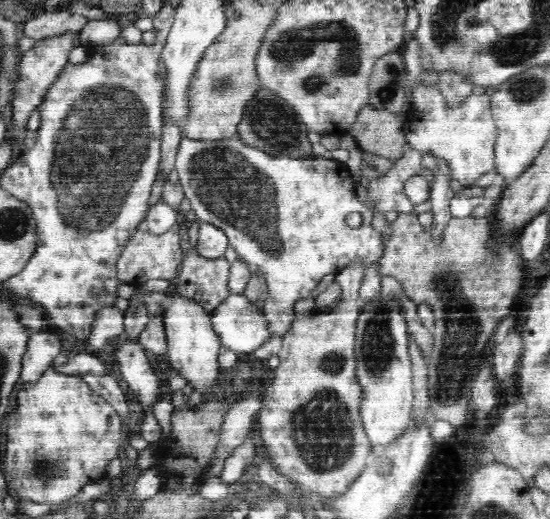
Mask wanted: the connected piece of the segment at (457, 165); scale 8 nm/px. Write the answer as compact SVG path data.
M417 82L417 89L413 93L414 111L406 128L409 145L422 152L432 151L437 157L447 159L454 181L464 188L474 186L482 175L496 167L495 151L499 131L490 112L489 95L472 94L462 107L449 111L437 86L425 87Z

